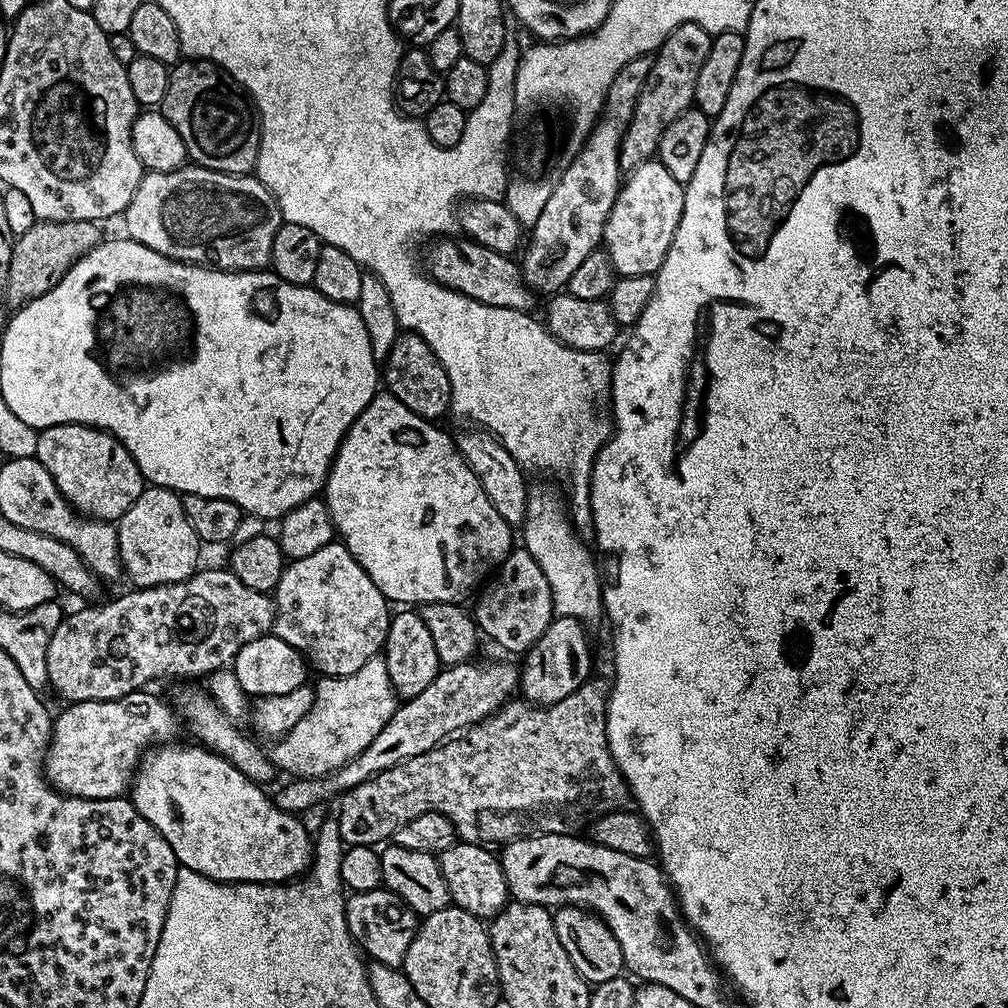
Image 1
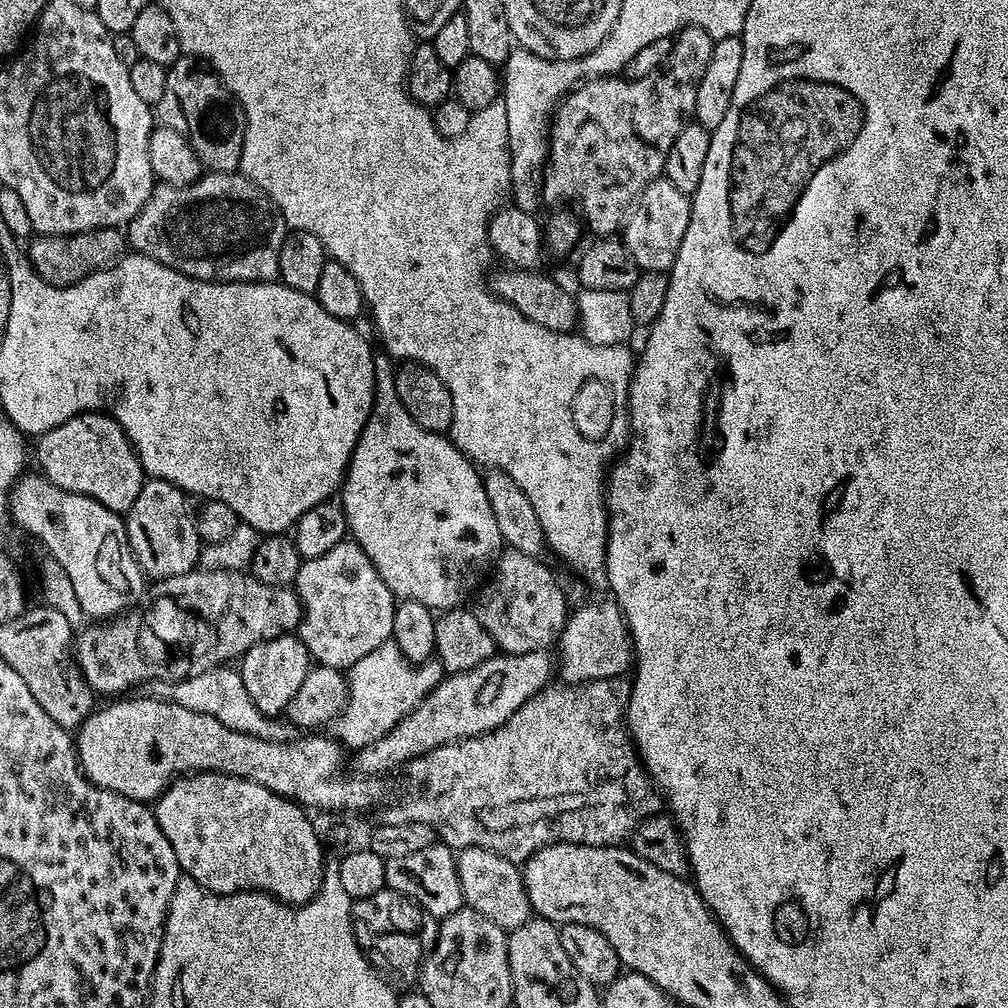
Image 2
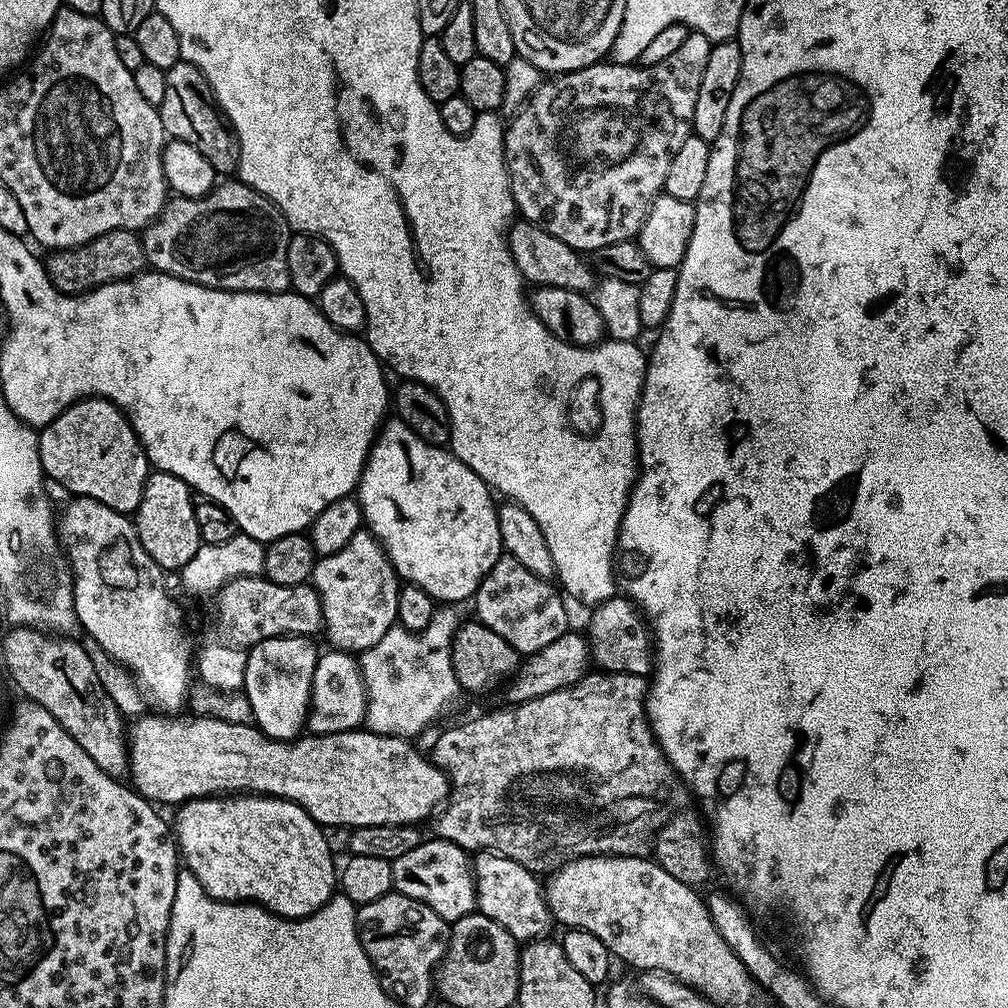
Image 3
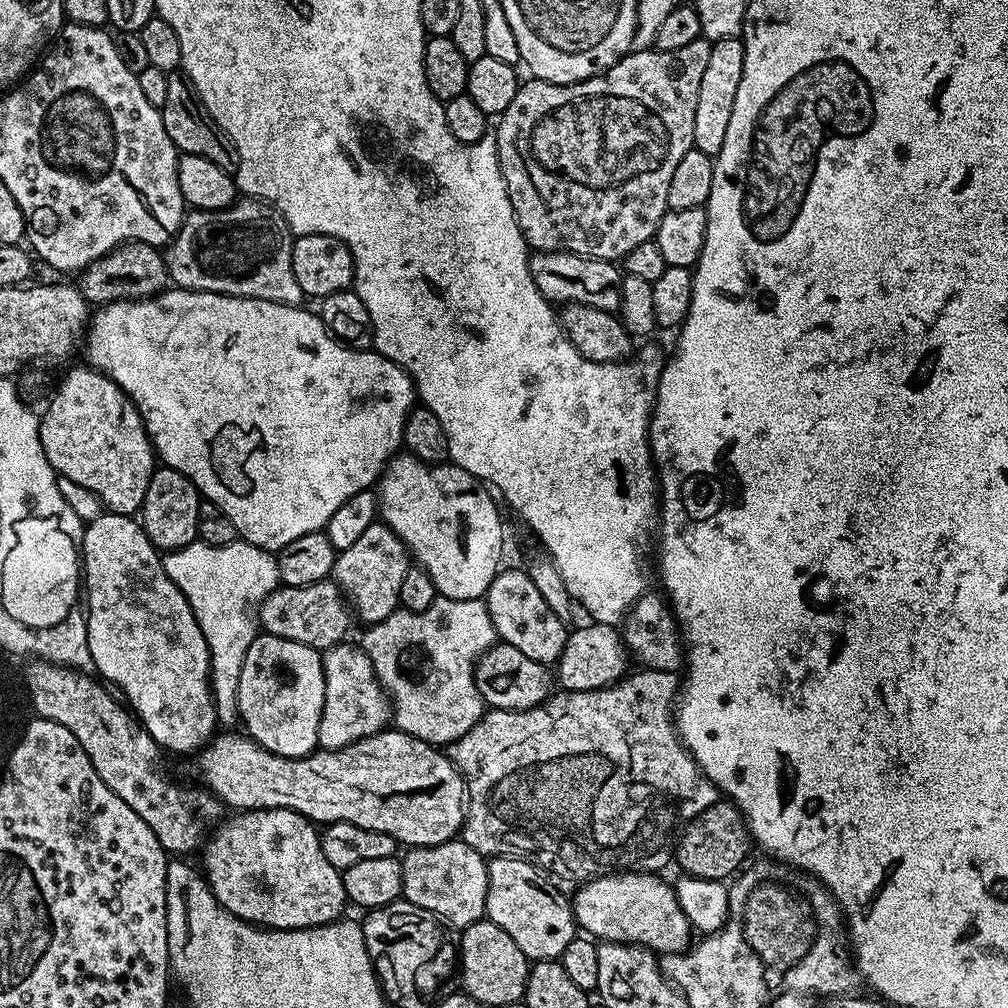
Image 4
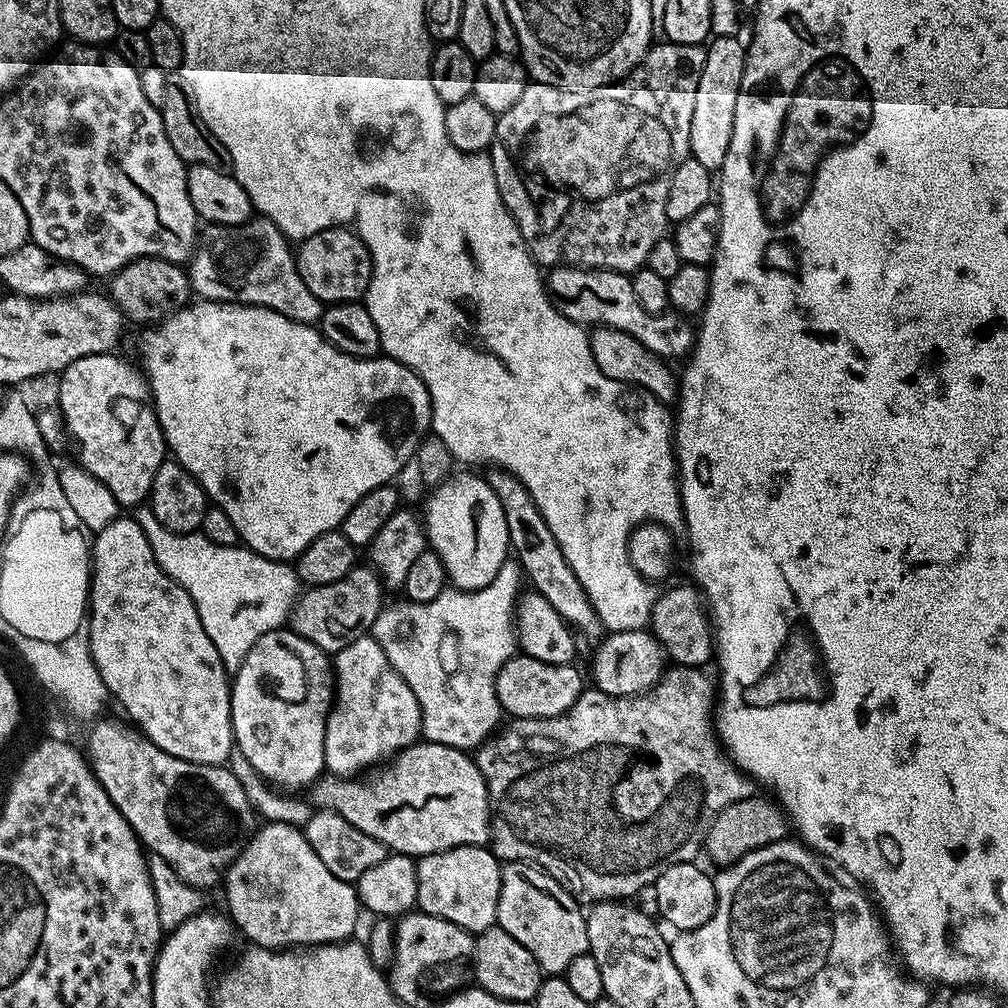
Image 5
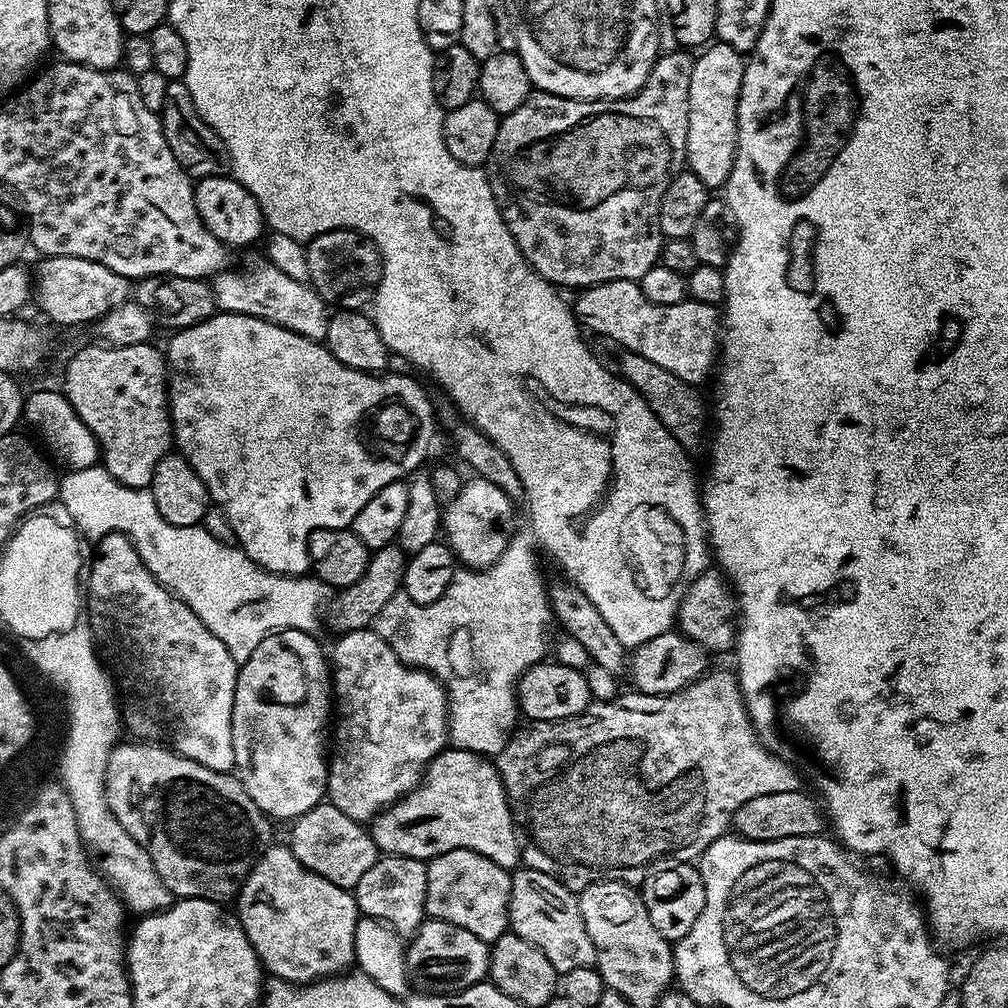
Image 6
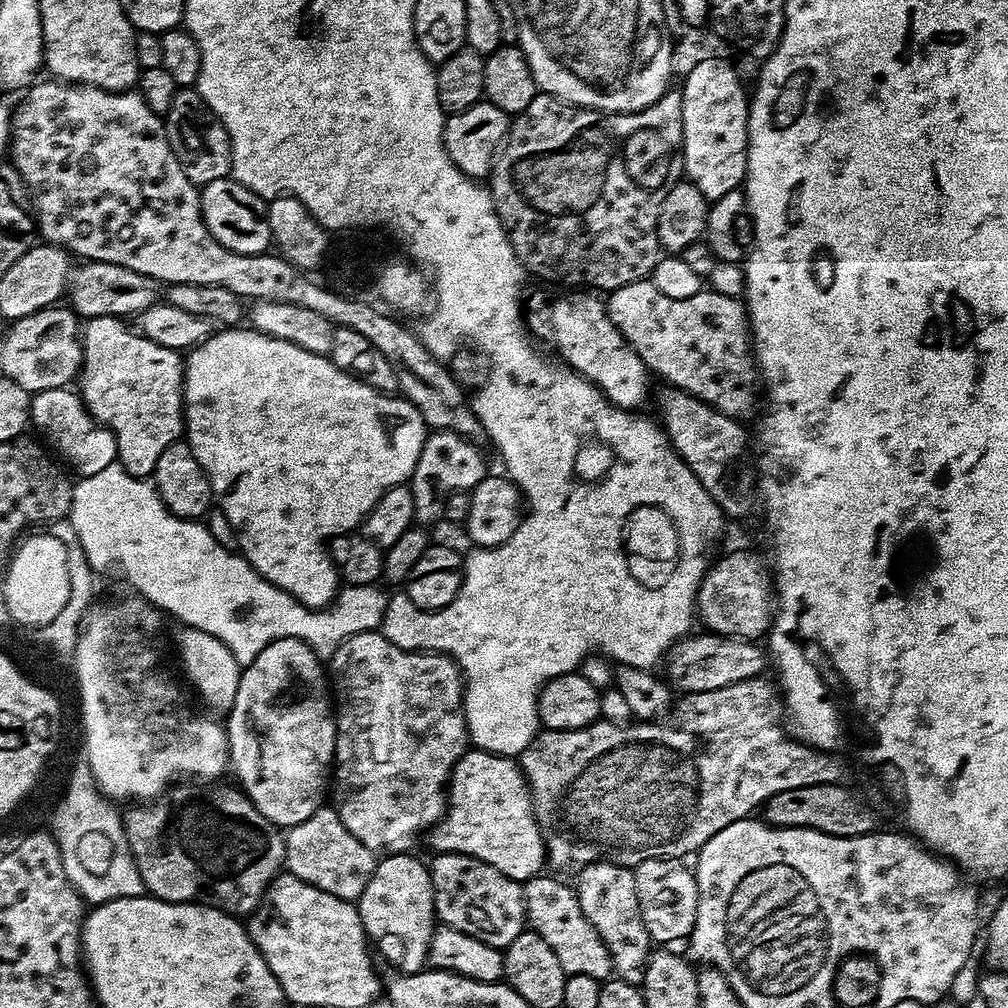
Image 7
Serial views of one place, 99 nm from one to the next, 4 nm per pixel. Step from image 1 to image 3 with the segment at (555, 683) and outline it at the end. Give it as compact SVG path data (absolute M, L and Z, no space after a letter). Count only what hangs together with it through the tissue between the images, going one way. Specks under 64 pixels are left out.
M617 594L591 609L592 621L588 624L586 639L590 645L590 656L597 669L605 672L638 674L647 677L654 668L654 637L639 607L628 599L627 595Z

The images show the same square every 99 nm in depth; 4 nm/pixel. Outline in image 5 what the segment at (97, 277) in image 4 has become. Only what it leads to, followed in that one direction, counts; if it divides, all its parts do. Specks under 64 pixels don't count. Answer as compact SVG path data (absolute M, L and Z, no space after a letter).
M149 256L131 260L119 268L112 273L107 284L107 295L111 296L129 321L137 320L140 326L155 325L180 308L187 308L194 296L188 273L181 265Z

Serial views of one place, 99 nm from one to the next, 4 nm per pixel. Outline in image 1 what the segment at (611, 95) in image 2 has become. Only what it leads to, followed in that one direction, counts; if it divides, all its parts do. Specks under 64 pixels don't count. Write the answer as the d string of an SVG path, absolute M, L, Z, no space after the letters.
M686 22L664 39L664 45L655 53L650 78L646 78L646 86L642 86L632 120L624 131L624 141L620 143L621 169L631 170L653 159L670 122L693 107L694 82L698 82L698 70L702 70L702 62L706 62L706 54L710 54L712 37L713 33L707 32L702 26Z

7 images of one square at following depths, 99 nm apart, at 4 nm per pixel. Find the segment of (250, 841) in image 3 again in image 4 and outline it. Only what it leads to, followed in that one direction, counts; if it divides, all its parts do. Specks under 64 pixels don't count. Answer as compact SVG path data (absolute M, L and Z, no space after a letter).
M253 808L230 816L209 835L202 848L208 887L216 901L230 910L230 914L261 928L313 928L332 924L345 915L341 869L326 862L326 854L320 845L321 833L309 817L289 808Z

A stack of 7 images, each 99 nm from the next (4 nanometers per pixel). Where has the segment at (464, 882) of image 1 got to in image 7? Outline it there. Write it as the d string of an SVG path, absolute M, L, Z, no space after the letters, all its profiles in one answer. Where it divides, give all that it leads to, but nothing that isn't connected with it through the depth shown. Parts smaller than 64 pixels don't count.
M548 875L533 876L524 884L527 927L546 938L550 950L558 954L558 962L562 962L562 970L568 976L590 974L590 978L601 982L609 979L613 975L610 950L606 950L598 930L594 930L586 914L582 914L582 906L575 891Z

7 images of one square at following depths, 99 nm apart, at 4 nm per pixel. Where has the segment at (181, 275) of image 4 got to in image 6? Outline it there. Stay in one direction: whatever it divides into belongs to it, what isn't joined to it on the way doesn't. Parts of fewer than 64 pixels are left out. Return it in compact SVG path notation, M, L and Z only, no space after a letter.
M248 260L241 268L232 266L217 272L210 283L219 311L262 318L311 340L323 342L330 315L329 305L303 279L300 280L295 280L290 273L283 272L268 260Z

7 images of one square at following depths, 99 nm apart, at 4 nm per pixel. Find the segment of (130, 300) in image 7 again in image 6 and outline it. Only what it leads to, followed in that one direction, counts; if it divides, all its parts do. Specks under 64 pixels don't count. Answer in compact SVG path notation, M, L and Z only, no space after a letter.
M44 256L41 264L34 268L34 304L37 304L56 324L88 324L98 321L114 306L122 306L133 295L134 288L127 276L114 274L110 266L94 262L90 258L73 256Z

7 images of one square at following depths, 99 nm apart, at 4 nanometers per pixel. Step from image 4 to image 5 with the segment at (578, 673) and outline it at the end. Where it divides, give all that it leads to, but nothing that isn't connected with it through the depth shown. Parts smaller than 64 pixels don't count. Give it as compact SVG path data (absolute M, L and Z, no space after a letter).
M644 628L608 632L595 648L596 653L592 656L592 680L596 683L593 685L598 692L611 696L637 696L649 692L666 671L664 647L651 631Z

